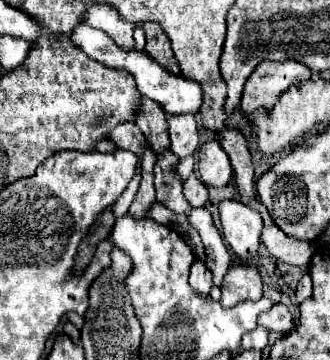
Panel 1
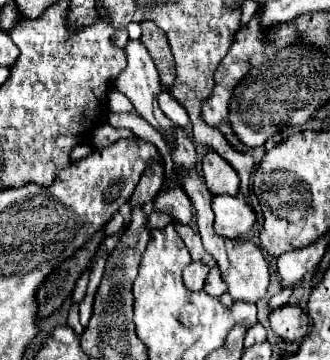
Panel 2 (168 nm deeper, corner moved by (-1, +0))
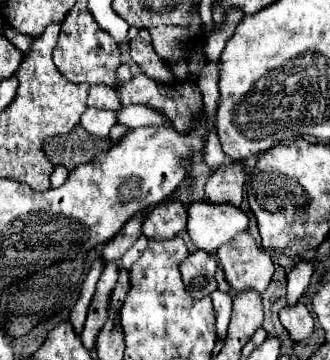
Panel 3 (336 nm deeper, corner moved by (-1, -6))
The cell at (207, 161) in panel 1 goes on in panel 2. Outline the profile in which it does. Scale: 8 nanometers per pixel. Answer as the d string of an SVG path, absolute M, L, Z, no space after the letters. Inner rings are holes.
M209 150L203 158L203 178L211 194L231 194L235 196L239 190L237 172L221 158L215 150Z

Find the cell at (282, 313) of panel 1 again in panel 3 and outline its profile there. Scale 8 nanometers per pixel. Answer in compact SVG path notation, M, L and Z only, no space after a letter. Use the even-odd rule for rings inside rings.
M301 302L295 306L285 306L279 312L279 318L293 342L307 340L313 332L313 318L311 318L309 310L305 308L305 304L301 304Z

